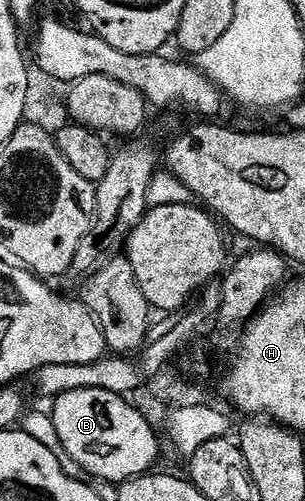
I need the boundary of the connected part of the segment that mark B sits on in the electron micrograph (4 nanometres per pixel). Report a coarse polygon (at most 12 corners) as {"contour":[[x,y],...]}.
{"contour":[[85,388],[49,410],[67,455],[112,484],[159,458],[156,427]]}

